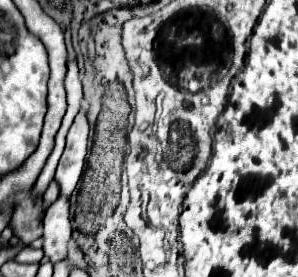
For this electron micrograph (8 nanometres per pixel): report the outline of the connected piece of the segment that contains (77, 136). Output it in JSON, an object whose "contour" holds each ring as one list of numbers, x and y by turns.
{"contour":[[81,108,75,116,75,122,67,134,67,146,57,166,55,180,61,186,61,194,71,196,75,190,87,158,87,140,89,140,89,122,87,122,87,108]]}

